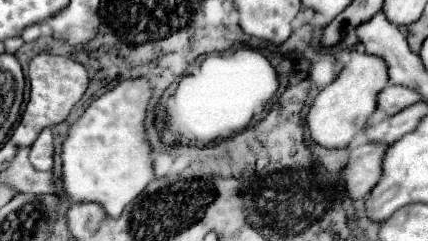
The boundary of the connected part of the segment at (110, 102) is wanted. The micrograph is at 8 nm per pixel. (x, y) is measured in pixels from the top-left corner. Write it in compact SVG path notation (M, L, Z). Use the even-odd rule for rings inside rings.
M145 78L137 80L127 80L117 84L113 90L105 92L103 96L95 98L83 116L79 116L71 128L67 138L63 140L61 146L61 162L63 162L63 192L67 194L69 202L95 202L105 208L105 212L111 218L119 218L123 208L135 200L145 186L153 178L153 168L151 168L151 144L147 142L145 136L145 114L147 114L147 104L151 98L151 84Z

